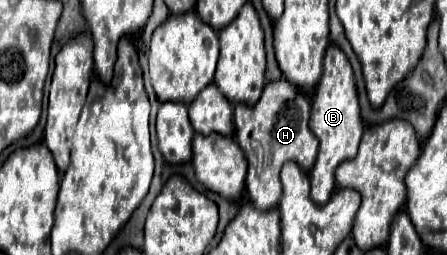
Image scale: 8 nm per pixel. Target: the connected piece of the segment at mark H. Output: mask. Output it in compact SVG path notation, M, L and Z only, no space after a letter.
M281 76L279 80L267 82L261 98L255 104L251 104L251 106L245 102L235 104L233 136L239 142L239 146L243 148L245 158L249 162L245 190L257 208L269 210L279 204L279 196L283 194L279 170L285 162L293 160L303 168L303 172L311 170L311 164L315 162L317 140L315 140L315 136L311 136L311 130L307 126L309 112L311 112L311 102L285 76Z

